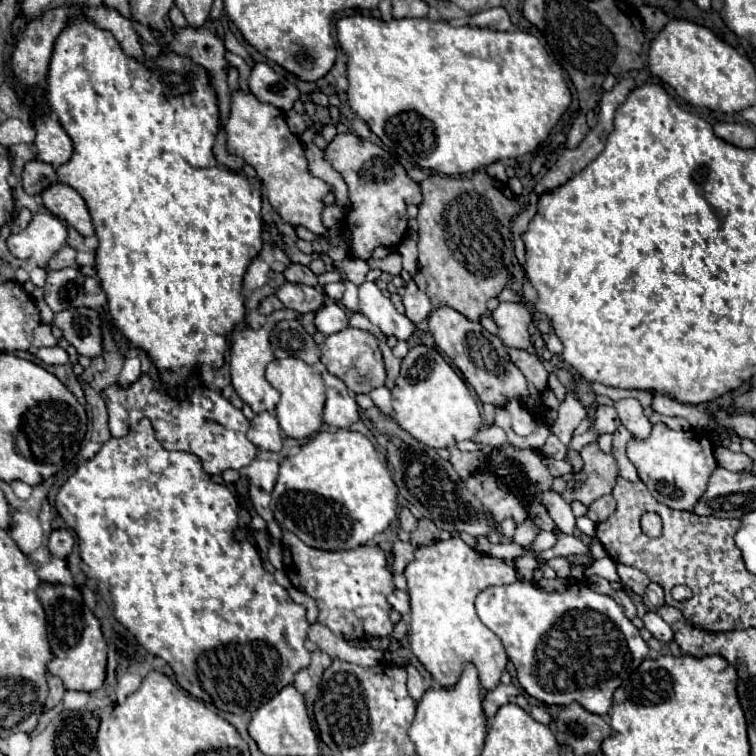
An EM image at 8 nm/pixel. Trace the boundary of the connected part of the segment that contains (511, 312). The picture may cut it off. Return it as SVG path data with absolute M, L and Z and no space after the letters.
M501 302L491 316L499 328L499 338L507 348L527 348L531 344L527 332L531 314L525 306Z

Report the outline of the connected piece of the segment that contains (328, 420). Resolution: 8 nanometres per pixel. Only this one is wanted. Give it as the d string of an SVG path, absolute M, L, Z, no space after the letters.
M323 374L325 386L327 386L327 402L325 402L325 424L331 428L349 428L359 418L359 406L355 398L349 396L347 386L335 378L333 374Z

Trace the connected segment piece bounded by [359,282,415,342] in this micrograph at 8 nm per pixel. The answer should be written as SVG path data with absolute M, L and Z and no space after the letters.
M363 282L359 286L359 304L361 312L381 328L385 336L395 336L399 342L407 342L413 332L415 324L407 320L405 314L399 314L391 300L381 294L381 290L375 286L375 282Z

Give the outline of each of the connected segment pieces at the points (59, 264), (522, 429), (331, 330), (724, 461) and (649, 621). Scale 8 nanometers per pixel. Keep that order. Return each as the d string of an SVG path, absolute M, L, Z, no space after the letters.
M63 246L53 258L51 258L51 264L49 264L49 268L51 270L59 270L59 268L77 268L79 264L77 264L77 260L75 260L75 256L77 256L77 250L75 248L71 248L71 246Z
M513 400L505 408L511 414L511 426L517 436L529 436L535 430L535 418L527 412L527 408L523 408L523 404Z
M325 304L315 312L313 324L323 336L341 332L347 328L347 312L337 304Z
M722 445L715 447L714 455L719 466L733 472L751 470L753 466L753 460L751 460L746 454L734 453L729 448Z
M647 612L645 618L643 618L643 622L645 622L645 628L647 628L647 630L653 634L653 638L657 638L659 642L671 642L671 640L673 640L673 632L671 632L669 624L663 622L655 612Z

